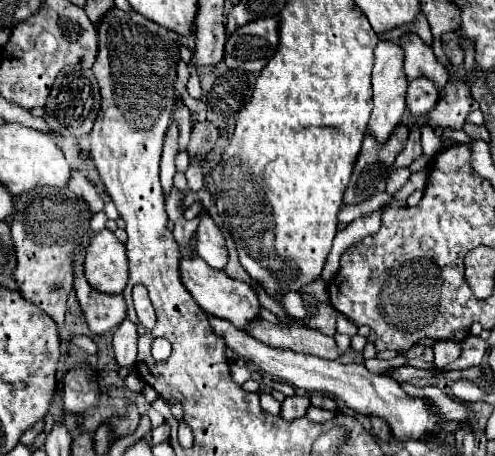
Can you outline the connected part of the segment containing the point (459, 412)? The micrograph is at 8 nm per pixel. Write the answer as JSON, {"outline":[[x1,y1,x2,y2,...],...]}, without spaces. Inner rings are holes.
{"outline":[[400,382,400,386,414,398,432,398,434,404,442,410,442,414,446,414,450,420,466,420,470,416,468,406,454,402,452,398,448,398,446,394,442,394,438,388,434,386,414,386,410,382]]}

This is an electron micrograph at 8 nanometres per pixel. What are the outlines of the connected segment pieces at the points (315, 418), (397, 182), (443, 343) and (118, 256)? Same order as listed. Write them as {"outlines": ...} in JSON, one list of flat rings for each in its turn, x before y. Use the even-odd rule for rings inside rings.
{"outlines":[[[310,406,308,408,308,412,306,412,306,418,310,420,310,422,328,422,328,420,332,420,336,416,336,412,332,412,332,410,322,410,322,408,314,408,314,406]],[[398,168,398,170,394,170,392,174,390,174,390,178,388,178,388,182,386,182,386,192,390,192,390,194,396,194,406,182,408,182,408,178,410,178,410,170,408,168]],[[440,340,440,342,434,342,434,364,438,368,444,368,446,364,454,362,460,354,462,354,462,346,460,342,452,342,452,340]],[[110,230,94,232,86,248,84,278,88,284,106,294,120,294,128,282,126,248]]]}

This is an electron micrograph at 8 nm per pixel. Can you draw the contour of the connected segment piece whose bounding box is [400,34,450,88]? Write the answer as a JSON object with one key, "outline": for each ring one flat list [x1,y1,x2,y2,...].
{"outline":[[406,34,402,40,404,48,404,72,408,80,414,80,418,76,432,78,438,88,444,88,446,80,450,78,450,72,436,60,432,48,424,44,416,34]]}

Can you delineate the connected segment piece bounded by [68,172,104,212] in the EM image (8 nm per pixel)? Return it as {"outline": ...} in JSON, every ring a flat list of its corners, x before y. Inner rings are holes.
{"outline":[[74,172,74,174,70,176,70,180,68,180,68,188,70,188,76,196,86,198,86,202,90,202,90,208,92,208,92,210,100,212,100,210,104,208,104,200,100,198,100,194,94,190,94,186,92,186,82,174]]}

